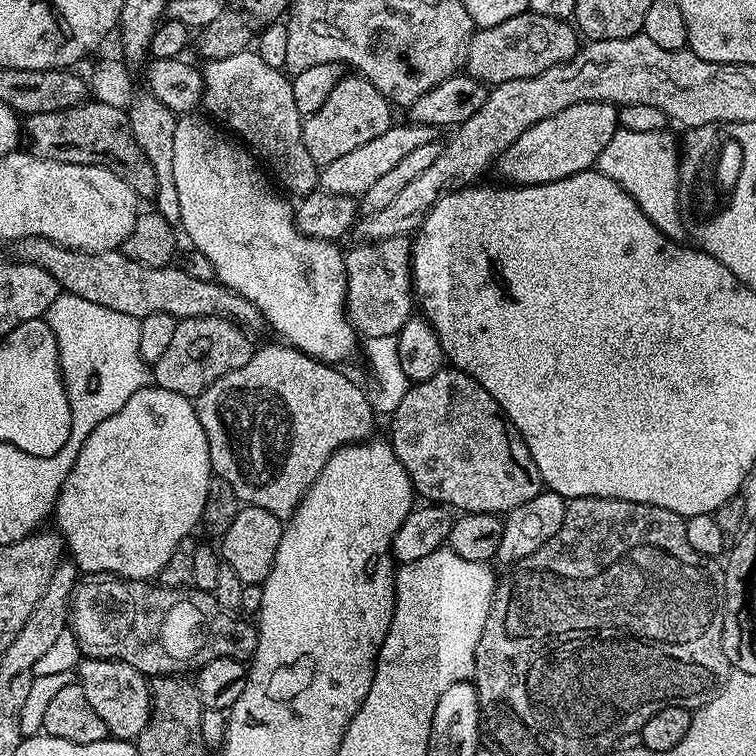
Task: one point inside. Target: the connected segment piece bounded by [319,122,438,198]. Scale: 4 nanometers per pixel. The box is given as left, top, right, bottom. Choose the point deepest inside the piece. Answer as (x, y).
(354, 173)

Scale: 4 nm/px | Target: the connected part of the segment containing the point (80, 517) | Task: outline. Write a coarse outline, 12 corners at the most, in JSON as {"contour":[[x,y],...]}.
{"contour":[[145,386],[56,499],[81,573],[151,581],[203,521],[195,403]]}

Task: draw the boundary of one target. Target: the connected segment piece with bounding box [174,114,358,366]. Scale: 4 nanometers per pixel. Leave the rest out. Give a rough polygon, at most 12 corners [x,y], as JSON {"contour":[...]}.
{"contour":[[174,130],[179,227],[277,337],[358,348],[341,245],[301,234],[253,153]]}

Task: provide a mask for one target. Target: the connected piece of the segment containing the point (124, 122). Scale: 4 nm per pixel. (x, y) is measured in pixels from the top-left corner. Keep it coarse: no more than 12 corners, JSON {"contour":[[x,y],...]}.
{"contour":[[85,102],[27,117],[33,156],[97,164],[141,201],[158,178],[125,109]]}

